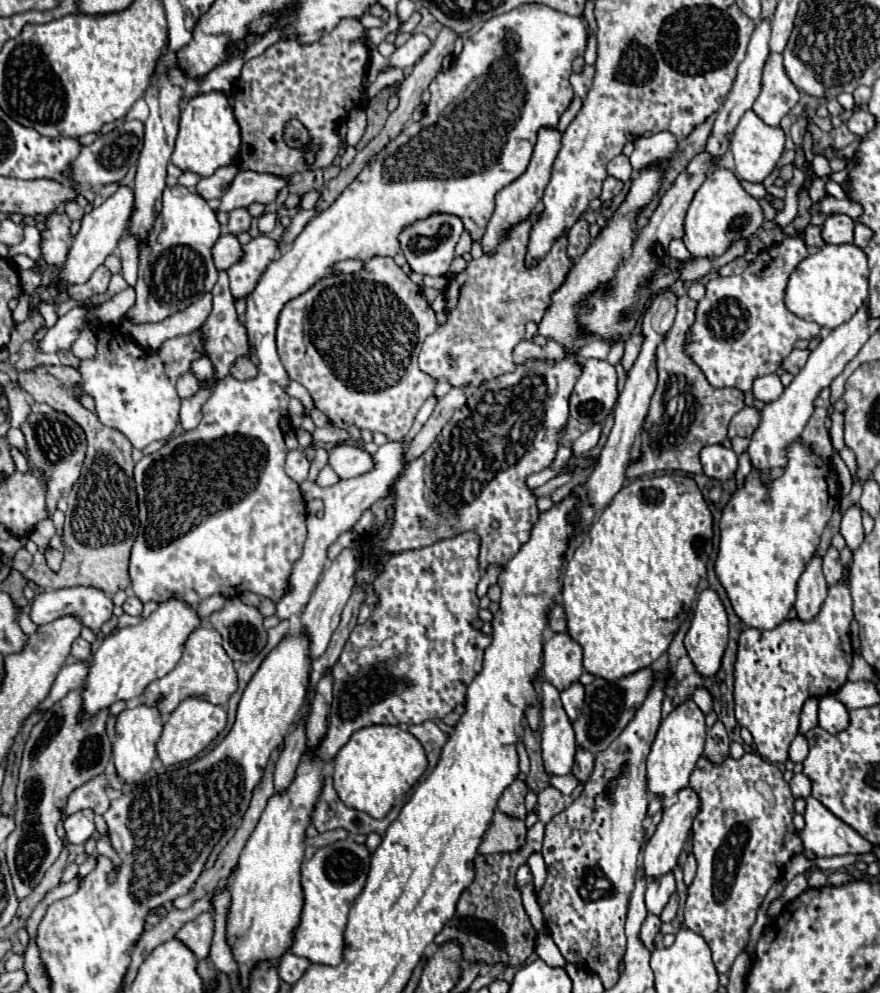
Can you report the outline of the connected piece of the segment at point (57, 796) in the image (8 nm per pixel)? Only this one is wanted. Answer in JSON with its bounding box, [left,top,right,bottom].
[5,687,111,899]

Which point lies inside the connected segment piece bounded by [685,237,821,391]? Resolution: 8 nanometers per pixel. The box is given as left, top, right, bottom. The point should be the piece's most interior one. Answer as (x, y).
(742, 330)

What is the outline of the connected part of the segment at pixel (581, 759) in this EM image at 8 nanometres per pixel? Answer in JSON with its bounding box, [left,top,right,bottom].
[573,749,595,783]

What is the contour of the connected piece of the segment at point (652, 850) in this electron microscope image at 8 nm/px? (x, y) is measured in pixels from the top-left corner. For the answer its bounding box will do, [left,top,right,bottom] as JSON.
[643,787,701,881]

